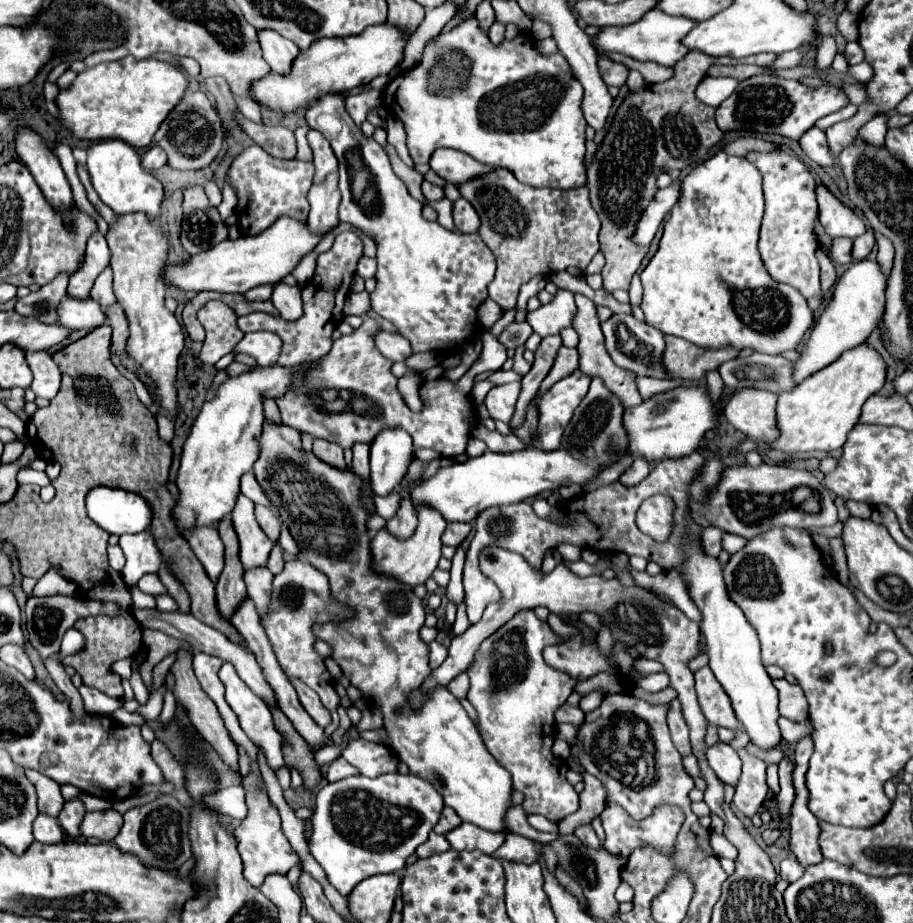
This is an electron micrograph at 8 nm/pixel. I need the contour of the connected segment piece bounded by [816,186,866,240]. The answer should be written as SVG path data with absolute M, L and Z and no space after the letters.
M824 186L816 188L818 196L818 220L824 226L830 238L858 238L866 232L866 224L856 212L844 206L834 194L830 194Z

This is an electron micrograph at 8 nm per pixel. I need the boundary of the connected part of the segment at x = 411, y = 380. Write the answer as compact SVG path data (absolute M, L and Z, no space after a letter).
M410 372L408 376L404 376L404 378L398 380L398 388L400 388L402 396L406 398L406 402L408 402L408 406L410 406L412 410L418 410L418 408L422 406L420 396L418 396L420 382L422 382L422 380L420 380L420 374L418 374L418 372Z

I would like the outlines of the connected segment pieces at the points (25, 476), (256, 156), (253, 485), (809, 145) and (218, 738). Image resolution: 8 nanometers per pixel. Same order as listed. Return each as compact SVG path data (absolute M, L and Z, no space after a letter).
M20 470L18 472L18 482L20 484L38 484L38 486L48 486L50 480L44 472L38 472L38 470Z
M252 144L250 148L242 150L228 172L228 180L238 194L238 228L244 234L256 234L262 232L262 228L268 228L278 216L288 214L296 216L298 220L308 218L308 190L312 186L314 178L314 164L312 162L302 162L302 160L282 160L274 158L268 152L264 152L258 144Z
M248 472L246 476L244 476L244 480L242 480L242 494L246 496L246 498L250 498L254 504L262 504L262 506L268 506L268 508L272 508L274 512L276 512L276 508L274 508L274 504L268 500L268 496L264 494L264 490L260 488L260 484L258 484L258 480L254 478L254 474L252 472Z
M816 126L810 128L808 132L804 132L804 136L800 138L800 148L804 150L804 154L814 160L820 166L834 166L836 158L832 158L832 154L828 152L828 144L826 144L826 134L822 130L818 130Z
M178 650L178 660L174 662L174 666L172 666L170 670L172 670L172 674L176 676L174 696L176 696L176 700L180 700L180 702L184 704L184 708L188 708L190 720L192 720L192 724L196 726L196 730L200 732L200 736L212 744L212 748L220 754L220 758L222 758L232 770L238 770L238 768L236 768L236 760L238 760L238 756L236 756L236 746L234 746L234 742L230 740L230 734L228 734L228 730L226 730L226 726L224 726L224 722L222 722L222 718L220 718L220 714L218 714L216 704L212 704L212 700L208 698L208 694L202 692L196 676L194 676L194 672L192 672L192 654L188 654L188 652L184 652L184 650Z

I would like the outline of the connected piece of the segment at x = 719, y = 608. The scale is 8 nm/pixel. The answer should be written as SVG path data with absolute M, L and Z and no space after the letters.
M688 514L688 522L692 524L692 548L688 556L688 564L680 568L684 574L690 596L700 608L704 620L700 624L702 634L706 636L706 654L710 658L710 668L716 674L718 682L726 690L726 694L732 700L732 708L740 724L750 736L750 742L762 750L772 750L780 744L780 726L778 726L778 692L772 684L772 678L768 676L762 660L760 660L760 642L756 636L756 630L752 624L748 624L744 612L728 600L728 592L724 590L722 580L722 566L716 558L710 558L702 552L698 544L700 528L696 528L692 516Z

